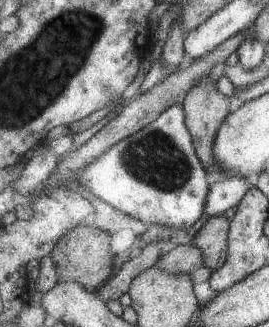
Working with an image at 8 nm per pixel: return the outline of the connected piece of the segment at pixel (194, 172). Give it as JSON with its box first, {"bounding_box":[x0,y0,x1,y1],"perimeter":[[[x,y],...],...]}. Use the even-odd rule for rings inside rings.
{"bounding_box":[77,104,211,230],"perimeter":[[[174,104],[160,114],[154,122],[150,122],[146,128],[116,142],[112,148],[100,154],[93,164],[84,168],[84,172],[80,174],[77,181],[81,186],[80,190],[85,193],[94,193],[94,196],[102,198],[114,208],[149,224],[170,226],[176,230],[195,226],[204,214],[204,206],[206,206],[211,185],[208,184],[207,168],[196,152],[186,118],[185,106]]]}

